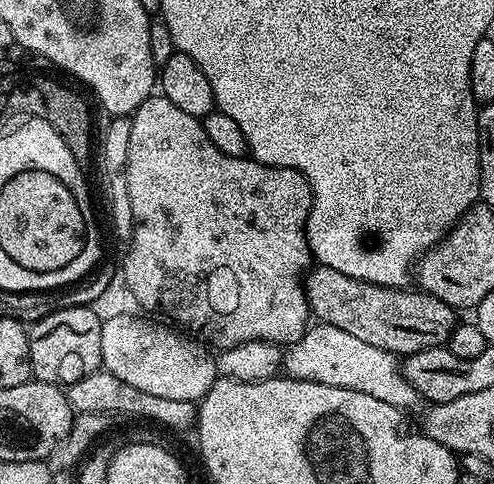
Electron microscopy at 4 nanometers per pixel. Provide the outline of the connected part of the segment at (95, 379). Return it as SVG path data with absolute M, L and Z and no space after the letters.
M97 371L67 386L68 402L76 413L125 413L128 417L145 417L156 425L165 425L168 429L191 430L196 423L198 405L186 399L162 399L159 395L146 395L146 391L138 391L138 387L130 387L130 383L122 383L118 375L107 371Z

